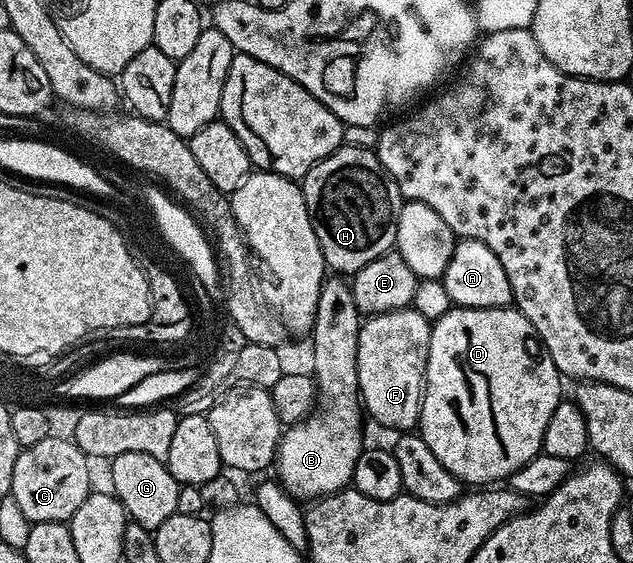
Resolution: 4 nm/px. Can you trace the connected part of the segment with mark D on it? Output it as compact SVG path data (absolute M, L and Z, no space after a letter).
M456 306L446 312L438 321L432 323L432 335L430 336L430 348L428 349L428 363L424 369L424 403L420 409L420 425L418 433L426 440L430 452L442 460L442 468L446 468L461 483L473 482L473 487L484 488L489 484L503 483L511 474L518 472L522 464L534 460L536 454L544 449L544 437L546 436L546 424L550 424L550 416L554 416L554 408L562 400L560 394L560 382L562 375L556 369L554 360L546 352L546 348L540 343L536 329L526 320L526 316L512 306L499 306L498 308L470 308L469 306Z

